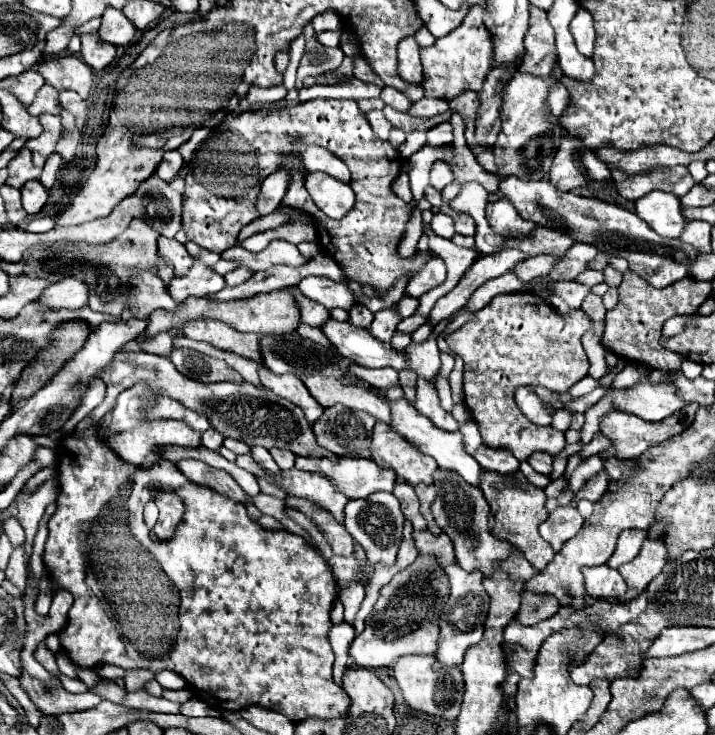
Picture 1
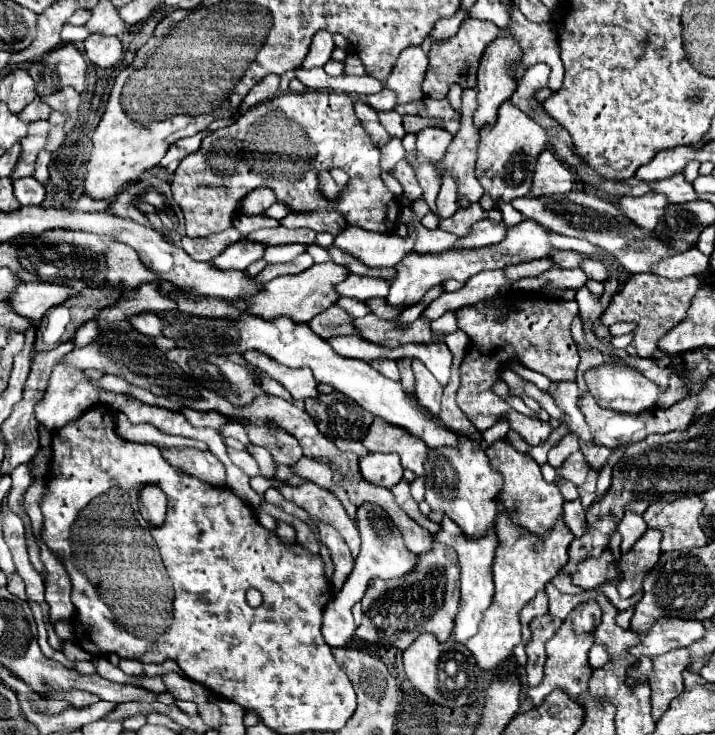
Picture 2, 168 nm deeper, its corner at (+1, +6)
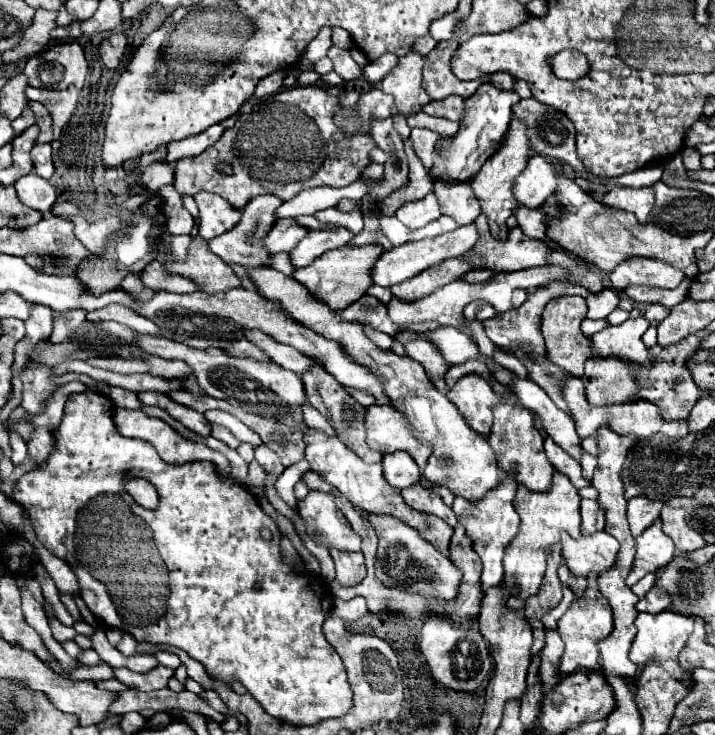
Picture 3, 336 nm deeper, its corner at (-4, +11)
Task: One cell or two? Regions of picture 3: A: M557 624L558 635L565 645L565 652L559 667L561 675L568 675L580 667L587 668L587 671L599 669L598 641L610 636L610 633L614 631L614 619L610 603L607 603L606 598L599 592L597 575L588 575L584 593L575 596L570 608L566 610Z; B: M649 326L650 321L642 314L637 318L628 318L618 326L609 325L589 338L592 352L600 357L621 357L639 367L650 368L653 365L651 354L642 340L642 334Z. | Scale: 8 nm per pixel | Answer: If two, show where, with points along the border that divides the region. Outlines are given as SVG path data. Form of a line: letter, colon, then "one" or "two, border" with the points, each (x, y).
A: one
B: one

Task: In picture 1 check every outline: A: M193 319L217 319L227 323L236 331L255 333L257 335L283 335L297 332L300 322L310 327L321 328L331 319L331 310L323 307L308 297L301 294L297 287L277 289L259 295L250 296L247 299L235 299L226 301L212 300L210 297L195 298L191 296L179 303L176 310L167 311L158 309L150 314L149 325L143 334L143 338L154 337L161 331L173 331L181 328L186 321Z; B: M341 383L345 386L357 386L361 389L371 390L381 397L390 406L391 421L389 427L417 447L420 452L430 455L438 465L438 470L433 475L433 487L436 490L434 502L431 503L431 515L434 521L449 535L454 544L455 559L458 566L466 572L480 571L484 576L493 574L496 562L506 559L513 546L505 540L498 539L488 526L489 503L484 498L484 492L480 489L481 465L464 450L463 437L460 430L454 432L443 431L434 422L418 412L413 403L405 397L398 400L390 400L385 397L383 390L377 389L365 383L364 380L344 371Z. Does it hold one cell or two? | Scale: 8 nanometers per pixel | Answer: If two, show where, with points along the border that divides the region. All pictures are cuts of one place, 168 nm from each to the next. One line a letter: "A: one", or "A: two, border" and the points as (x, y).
A: two, border (289, 288), (299, 307), (301, 321)
B: two, border (439, 468), (454, 470), (470, 484), (478, 486)

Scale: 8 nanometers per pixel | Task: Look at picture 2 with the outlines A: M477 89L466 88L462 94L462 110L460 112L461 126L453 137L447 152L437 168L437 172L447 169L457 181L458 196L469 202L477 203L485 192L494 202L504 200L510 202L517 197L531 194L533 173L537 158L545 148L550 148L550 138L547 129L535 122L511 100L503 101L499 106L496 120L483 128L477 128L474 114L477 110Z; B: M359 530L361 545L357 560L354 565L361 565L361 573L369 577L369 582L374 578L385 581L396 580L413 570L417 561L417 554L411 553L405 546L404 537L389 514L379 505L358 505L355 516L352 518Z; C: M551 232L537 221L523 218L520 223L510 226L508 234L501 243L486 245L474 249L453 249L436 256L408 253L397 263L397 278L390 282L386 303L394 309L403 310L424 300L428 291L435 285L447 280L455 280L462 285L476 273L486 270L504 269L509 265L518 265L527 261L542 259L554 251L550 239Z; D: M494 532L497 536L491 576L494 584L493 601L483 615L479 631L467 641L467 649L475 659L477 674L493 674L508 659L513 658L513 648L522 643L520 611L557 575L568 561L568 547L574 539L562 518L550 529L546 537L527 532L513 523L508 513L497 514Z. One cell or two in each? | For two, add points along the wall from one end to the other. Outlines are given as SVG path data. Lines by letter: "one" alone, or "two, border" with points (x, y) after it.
A: two, border (481, 129), (479, 131), (474, 174), (485, 191)
B: one
C: one
D: one

